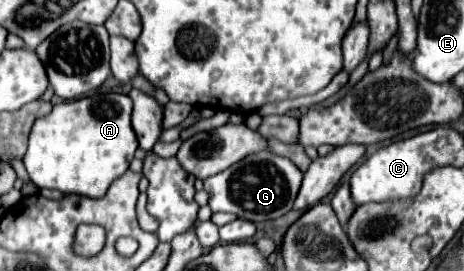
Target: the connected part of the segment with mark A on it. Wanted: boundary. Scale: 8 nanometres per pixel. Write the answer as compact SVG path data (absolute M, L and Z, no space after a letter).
M122 93L92 95L78 101L54 105L54 109L48 115L36 119L28 137L24 165L32 183L38 185L40 189L58 189L62 193L76 193L84 197L104 197L112 181L116 181L120 175L128 171L130 161L134 159L134 151L138 147L136 133L130 125L130 113L132 101L128 95Z

